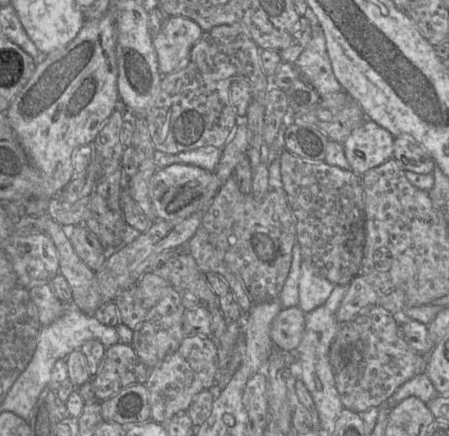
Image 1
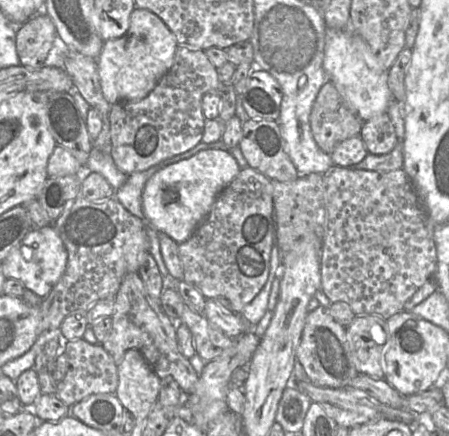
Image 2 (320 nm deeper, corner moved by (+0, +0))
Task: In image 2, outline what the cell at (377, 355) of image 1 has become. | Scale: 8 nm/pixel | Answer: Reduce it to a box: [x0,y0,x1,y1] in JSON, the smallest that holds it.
[296,305,359,388]

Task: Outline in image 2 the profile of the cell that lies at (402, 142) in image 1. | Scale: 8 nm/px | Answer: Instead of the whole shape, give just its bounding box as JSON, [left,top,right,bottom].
[359,113,399,155]

